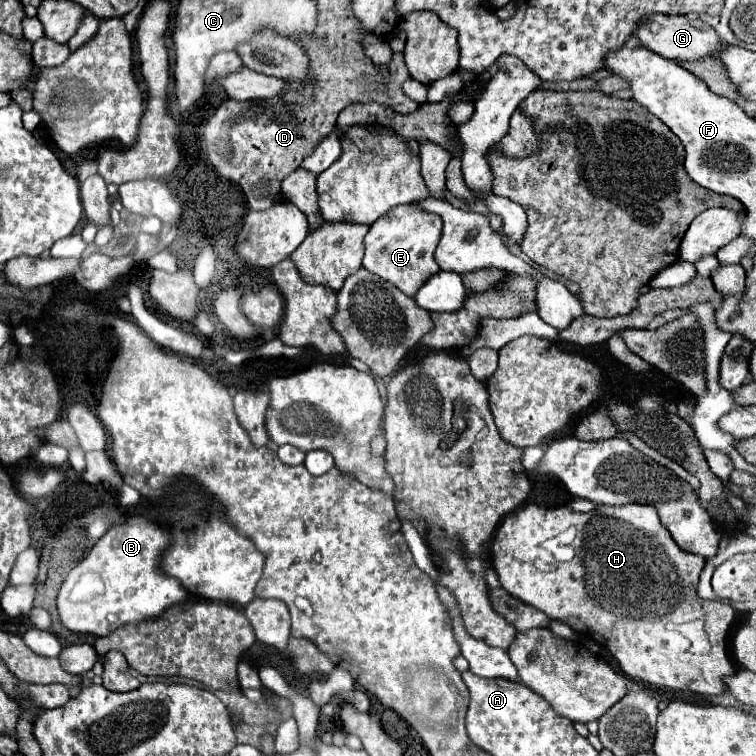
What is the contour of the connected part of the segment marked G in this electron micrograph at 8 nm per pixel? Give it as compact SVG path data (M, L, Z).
M654 13L648 19L644 19L636 31L632 33L638 37L638 41L648 47L650 51L658 53L664 59L674 59L674 61L696 61L704 59L708 55L714 55L718 47L722 45L722 39L716 35L716 31L700 21L696 15L662 15Z

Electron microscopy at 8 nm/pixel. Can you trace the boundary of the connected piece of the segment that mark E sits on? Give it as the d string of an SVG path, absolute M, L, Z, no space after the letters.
M400 205L390 209L384 217L370 225L364 237L364 261L362 267L370 273L382 277L396 285L402 293L414 295L422 283L438 273L438 263L434 261L434 251L442 237L442 219L432 213L424 213L414 205Z

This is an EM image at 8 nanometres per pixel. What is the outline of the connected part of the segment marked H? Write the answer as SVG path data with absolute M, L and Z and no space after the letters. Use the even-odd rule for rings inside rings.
M524 505L520 509L516 509L514 513L510 513L496 529L496 537L492 539L492 545L490 545L490 557L492 557L492 567L496 569L498 573L498 579L502 583L502 587L514 595L516 599L524 601L526 605L530 607L536 607L540 609L542 613L546 613L548 617L552 619L560 619L560 621L566 621L568 625L572 625L572 629L576 629L578 633L586 633L588 637L592 637L594 641L598 641L600 645L604 645L612 657L618 661L620 669L630 677L630 679L636 679L640 683L648 683L648 685L656 685L656 687L666 687L666 689L672 689L672 691L692 691L692 693L702 693L702 695L720 695L726 691L724 687L724 681L722 677L726 675L734 675L736 669L732 665L732 661L728 659L726 655L726 633L728 633L728 627L734 619L734 609L730 607L730 603L722 603L722 607L702 607L702 609L692 609L692 601L696 599L696 593L692 589L692 575L700 575L702 569L704 569L704 563L706 559L700 557L700 555L692 555L692 553L686 553L682 551L670 537L668 529L664 529L664 525L660 523L658 519L658 513L652 505L622 505L622 507L596 507L594 511L588 511L588 513L574 513L572 509L568 507L556 507L556 509L548 509L548 507L538 507L538 505ZM570 523L578 529L578 537L574 539L574 559L572 561L566 561L566 563L560 563L556 561L546 549L542 549L538 545L538 531L552 531L552 533L560 533L564 529L570 527Z

